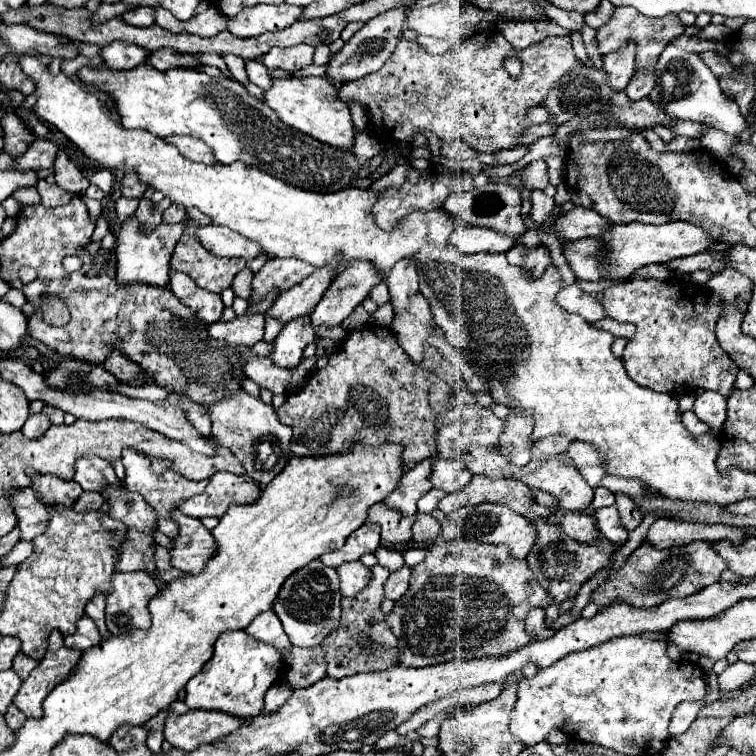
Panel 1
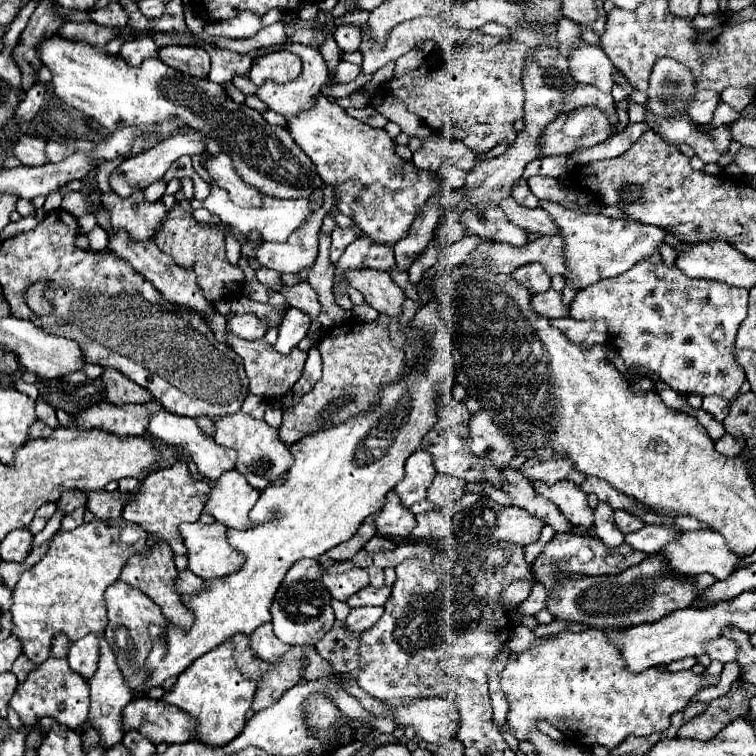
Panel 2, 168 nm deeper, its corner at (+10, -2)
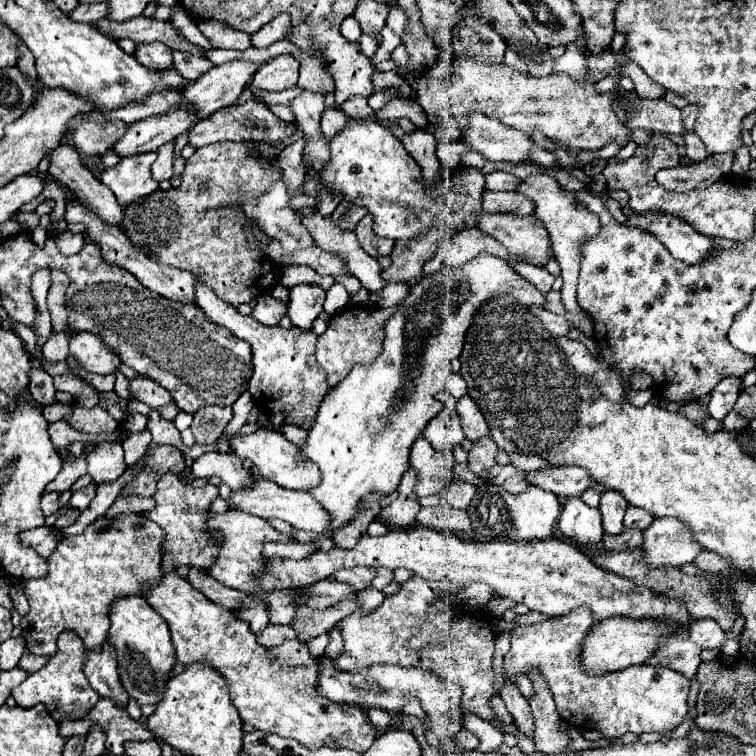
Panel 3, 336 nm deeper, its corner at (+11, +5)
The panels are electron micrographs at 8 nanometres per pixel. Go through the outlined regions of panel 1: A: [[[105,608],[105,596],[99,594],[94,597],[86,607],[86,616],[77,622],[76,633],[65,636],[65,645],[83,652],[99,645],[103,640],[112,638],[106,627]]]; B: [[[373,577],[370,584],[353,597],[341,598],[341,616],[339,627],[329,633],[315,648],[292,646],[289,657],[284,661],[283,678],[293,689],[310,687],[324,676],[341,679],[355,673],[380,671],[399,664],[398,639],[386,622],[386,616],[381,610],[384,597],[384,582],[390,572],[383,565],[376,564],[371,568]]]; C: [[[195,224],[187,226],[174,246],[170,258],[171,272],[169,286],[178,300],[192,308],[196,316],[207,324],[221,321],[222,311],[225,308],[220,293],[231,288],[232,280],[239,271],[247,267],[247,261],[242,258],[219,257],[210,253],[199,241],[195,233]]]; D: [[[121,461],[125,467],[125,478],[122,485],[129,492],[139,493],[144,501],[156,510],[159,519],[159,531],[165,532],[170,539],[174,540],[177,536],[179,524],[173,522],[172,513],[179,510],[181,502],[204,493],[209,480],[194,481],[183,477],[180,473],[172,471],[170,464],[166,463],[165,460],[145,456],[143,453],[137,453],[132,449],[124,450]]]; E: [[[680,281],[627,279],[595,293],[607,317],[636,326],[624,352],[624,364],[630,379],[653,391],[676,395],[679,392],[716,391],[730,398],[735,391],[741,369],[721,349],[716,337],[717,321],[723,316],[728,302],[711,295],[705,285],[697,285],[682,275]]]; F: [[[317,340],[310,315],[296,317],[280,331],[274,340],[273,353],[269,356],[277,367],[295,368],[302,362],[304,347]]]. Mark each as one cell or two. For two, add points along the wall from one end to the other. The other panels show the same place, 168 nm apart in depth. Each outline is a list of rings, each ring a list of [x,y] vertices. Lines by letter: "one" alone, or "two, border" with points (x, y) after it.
A: two, border (86, 616), (96, 625), (103, 639)
B: two, border (321, 646), (324, 651), (327, 675)
C: two, border (171, 270), (177, 269), (184, 272), (202, 288), (219, 294)
D: one
E: one
F: one

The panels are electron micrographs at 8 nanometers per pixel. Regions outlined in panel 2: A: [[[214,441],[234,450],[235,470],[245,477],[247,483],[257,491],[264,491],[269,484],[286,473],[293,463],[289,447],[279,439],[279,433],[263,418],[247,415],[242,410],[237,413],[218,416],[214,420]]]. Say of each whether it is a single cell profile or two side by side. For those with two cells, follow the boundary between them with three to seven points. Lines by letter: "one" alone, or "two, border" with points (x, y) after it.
A: one

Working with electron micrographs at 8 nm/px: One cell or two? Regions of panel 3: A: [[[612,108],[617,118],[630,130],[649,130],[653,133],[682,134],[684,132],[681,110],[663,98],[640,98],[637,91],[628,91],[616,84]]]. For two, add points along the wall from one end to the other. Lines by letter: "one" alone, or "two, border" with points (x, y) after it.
A: one

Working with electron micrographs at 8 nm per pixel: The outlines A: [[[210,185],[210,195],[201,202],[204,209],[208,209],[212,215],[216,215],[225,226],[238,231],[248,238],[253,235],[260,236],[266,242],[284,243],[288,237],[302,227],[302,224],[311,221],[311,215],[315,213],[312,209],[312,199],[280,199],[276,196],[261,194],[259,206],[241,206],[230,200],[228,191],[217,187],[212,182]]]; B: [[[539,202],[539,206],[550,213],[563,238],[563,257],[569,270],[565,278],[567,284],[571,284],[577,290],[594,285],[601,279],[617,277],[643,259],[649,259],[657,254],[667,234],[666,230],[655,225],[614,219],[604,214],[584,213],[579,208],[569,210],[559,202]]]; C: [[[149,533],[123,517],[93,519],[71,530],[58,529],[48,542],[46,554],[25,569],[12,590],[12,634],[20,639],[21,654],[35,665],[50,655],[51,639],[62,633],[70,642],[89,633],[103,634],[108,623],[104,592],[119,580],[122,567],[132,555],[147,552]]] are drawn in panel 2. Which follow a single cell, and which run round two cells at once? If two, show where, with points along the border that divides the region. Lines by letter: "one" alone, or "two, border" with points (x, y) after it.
A: one
B: one
C: one

